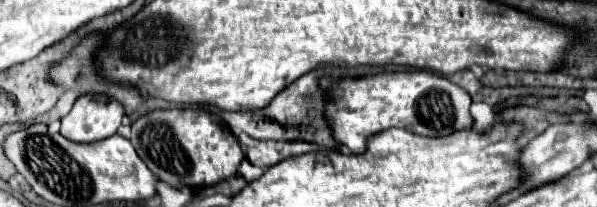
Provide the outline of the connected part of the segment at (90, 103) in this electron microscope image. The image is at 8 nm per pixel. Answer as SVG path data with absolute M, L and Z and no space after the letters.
M81 95L61 119L61 135L77 143L93 143L111 137L121 127L125 109L107 95Z

